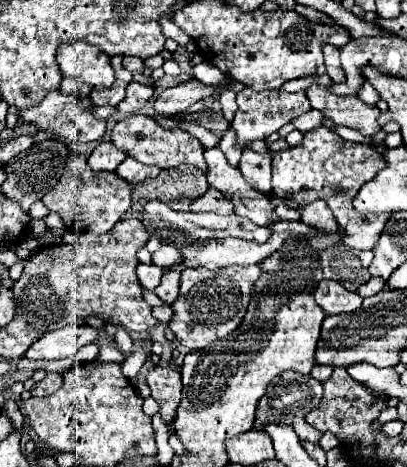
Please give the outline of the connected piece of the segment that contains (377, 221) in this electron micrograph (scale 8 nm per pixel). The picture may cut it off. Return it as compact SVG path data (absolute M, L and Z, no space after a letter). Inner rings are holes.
M317 128L303 136L303 142L295 148L287 148L273 156L273 194L291 196L297 204L307 204L311 200L325 200L333 210L333 216L339 222L339 228L345 232L345 244L359 250L371 250L383 232L385 222L391 214L367 216L365 220L353 212L351 200L359 188L369 182L383 168L383 158L369 144L347 142L337 136L333 130Z

